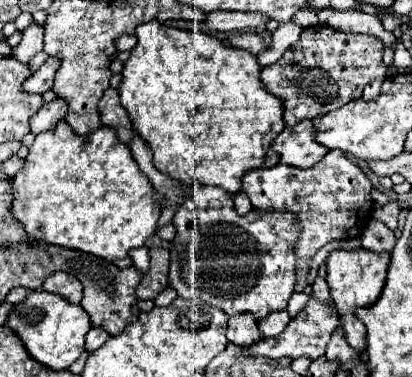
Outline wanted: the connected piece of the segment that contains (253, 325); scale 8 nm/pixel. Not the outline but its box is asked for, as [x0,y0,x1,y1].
[227,313,261,347]

